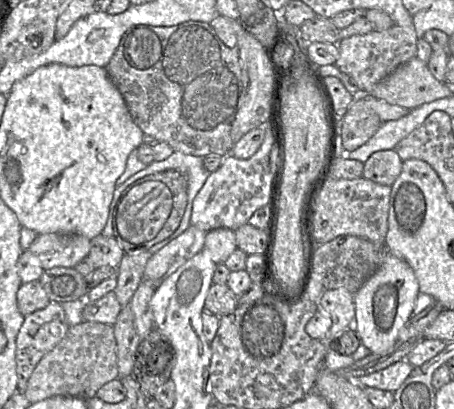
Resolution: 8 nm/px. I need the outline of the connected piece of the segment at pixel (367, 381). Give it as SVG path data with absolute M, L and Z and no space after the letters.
M401 360L382 370L359 377L357 384L362 387L372 387L394 393L413 368L407 360Z

